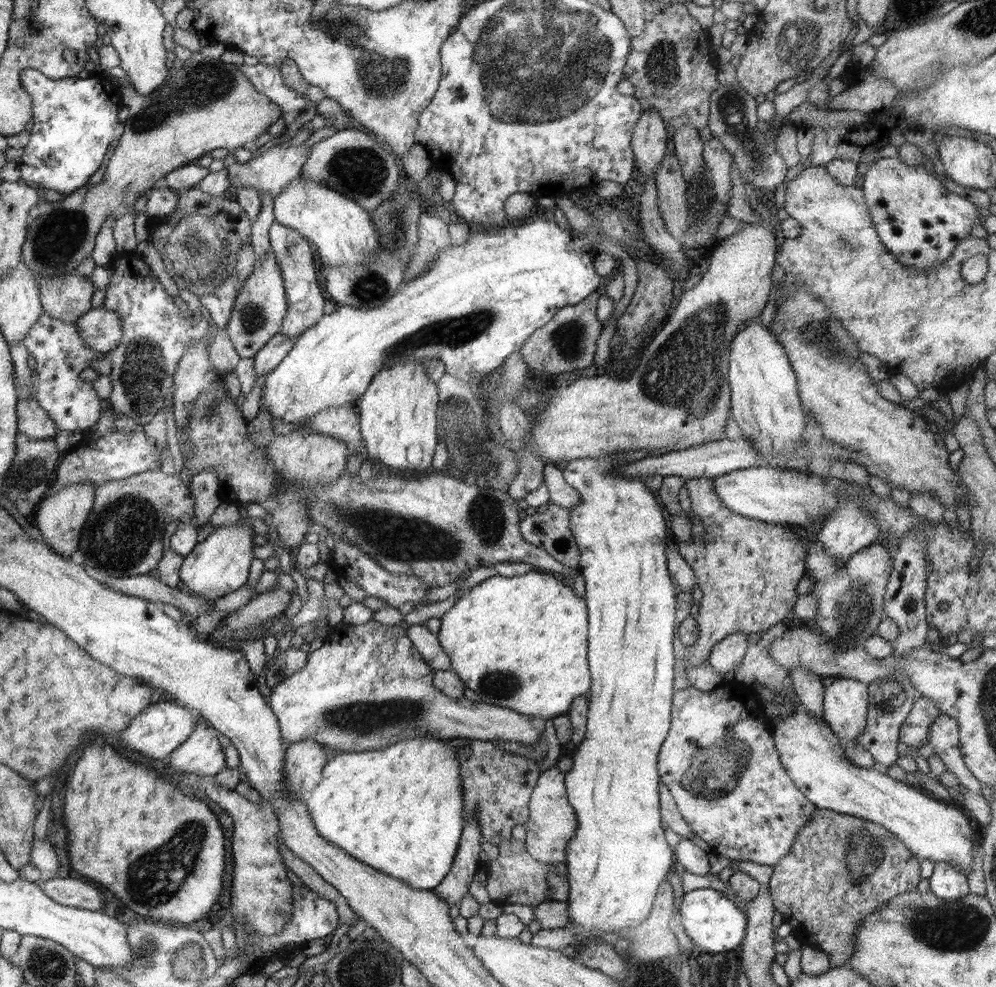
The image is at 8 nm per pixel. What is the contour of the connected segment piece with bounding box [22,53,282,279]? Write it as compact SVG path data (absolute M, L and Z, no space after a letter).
M193 53L192 58L184 62L183 69L173 69L172 76L151 94L138 94L132 85L124 85L123 101L130 111L124 121L123 138L120 138L111 161L106 165L101 182L76 189L74 193L58 201L46 200L40 215L33 225L27 228L22 261L31 270L36 271L40 279L77 274L78 265L91 256L101 226L109 216L118 216L117 209L126 205L128 196L133 194L134 198L140 197L154 186L160 185L168 173L196 162L205 153L210 153L216 148L232 150L240 146L247 147L255 142L260 134L266 134L263 133L264 130L282 117L280 107L252 86L237 68L238 64L226 63L222 58L214 60L201 53Z

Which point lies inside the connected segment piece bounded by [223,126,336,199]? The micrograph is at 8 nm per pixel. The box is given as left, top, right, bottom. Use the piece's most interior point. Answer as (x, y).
(269, 173)

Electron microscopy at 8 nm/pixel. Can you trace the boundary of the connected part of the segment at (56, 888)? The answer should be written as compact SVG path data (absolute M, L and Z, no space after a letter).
M52 878L39 882L44 895L66 906L100 911L104 904L102 890L74 878Z

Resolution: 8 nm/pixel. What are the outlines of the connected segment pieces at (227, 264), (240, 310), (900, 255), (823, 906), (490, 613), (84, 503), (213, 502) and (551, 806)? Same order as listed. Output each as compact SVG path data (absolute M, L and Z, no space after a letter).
M192 187L179 193L176 208L166 216L151 217L148 220L149 242L160 253L165 270L180 289L190 290L198 297L210 294L222 286L238 264L239 250L249 242L253 226L245 210L234 200L226 200L226 195L212 196Z
M273 250L265 258L257 258L254 270L236 297L227 330L228 338L241 358L254 358L283 329L287 316L287 291L278 258Z
M896 157L880 158L872 162L872 164L869 165L866 174L863 175L863 178L859 182L859 185L862 187L863 197L866 206L868 207L868 212L870 212L871 223L874 224L880 240L888 249L888 252L896 257L898 262L902 262L906 266L913 267L915 270L928 270L929 268L934 268L944 264L945 260L948 260L948 258L952 256L952 253L954 252L954 249L960 240L964 240L964 238L970 236L970 230L972 230L972 226L980 222L979 207L977 207L975 204L972 204L970 200L964 198L964 196L956 194L953 190L948 190L945 187L945 184L938 177L934 177L934 175L928 172L928 170L925 170L924 166L910 166Z
M817 808L816 813L812 815L812 819L808 820L808 825L800 829L800 833L794 838L794 845L790 849L790 853L786 857L782 857L780 862L773 866L772 878L768 887L772 892L773 905L776 912L780 913L781 921L786 921L793 928L794 938L797 938L804 947L812 947L830 955L829 962L832 967L844 966L850 960L852 952L854 952L855 928L867 917L868 913L880 910L892 897L906 892L912 892L918 887L918 883L922 881L919 859L899 840L898 837L892 835L886 828L873 824L869 820L850 817L843 813L834 813L832 810Z
M539 570L512 578L494 575L470 588L440 618L442 624L437 635L442 650L450 658L449 669L486 704L545 720L566 714L571 700L588 696L591 685L587 659L588 610L585 600L572 589Z
M90 484L65 486L47 494L36 506L33 525L40 530L43 542L47 543L56 554L70 558L71 554L79 550L83 526L95 506L95 489L96 485Z
M202 470L191 478L191 489L195 492L194 519L201 529L209 522L211 514L224 500L219 494L218 476L214 470Z
M557 766L549 767L539 774L529 802L528 820L524 823L526 840L524 846L535 860L550 864L566 861L566 846L576 834L576 814L568 802L564 784L564 772Z

